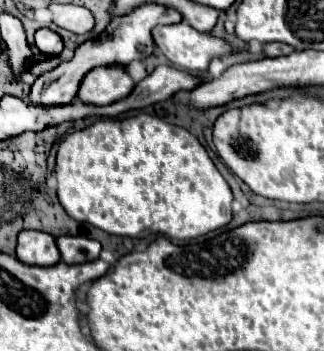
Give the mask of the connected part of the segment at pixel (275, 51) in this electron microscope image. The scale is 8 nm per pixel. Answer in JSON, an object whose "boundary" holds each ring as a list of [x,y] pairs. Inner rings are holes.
{"boundary":[[[267,43],[263,45],[263,51],[267,57],[281,57],[281,55],[293,53],[293,47],[287,43]]]}

